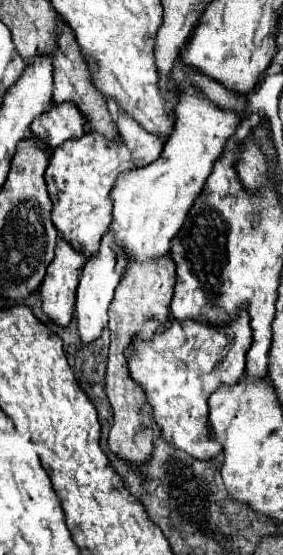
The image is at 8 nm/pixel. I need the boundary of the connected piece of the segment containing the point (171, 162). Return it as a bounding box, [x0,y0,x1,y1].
[110,82,240,260]

